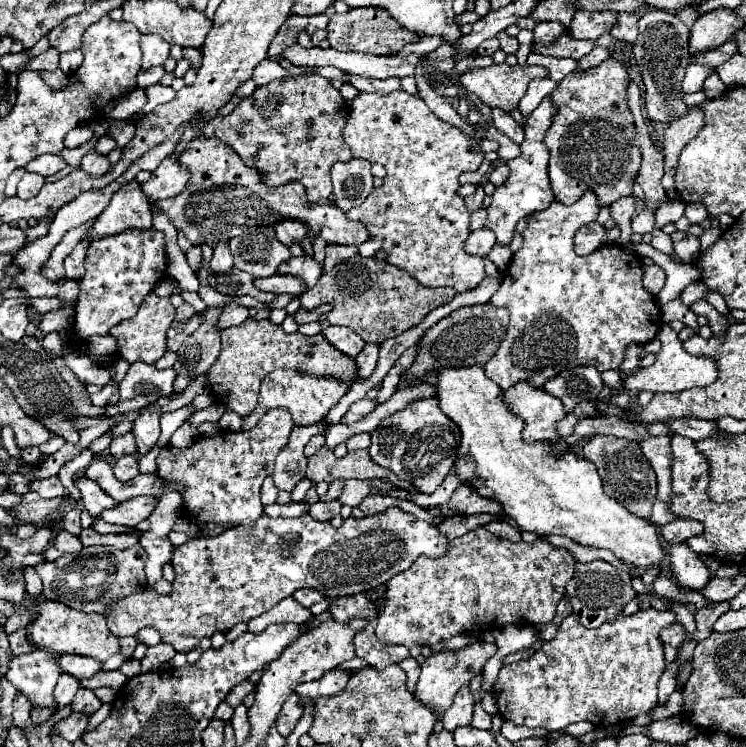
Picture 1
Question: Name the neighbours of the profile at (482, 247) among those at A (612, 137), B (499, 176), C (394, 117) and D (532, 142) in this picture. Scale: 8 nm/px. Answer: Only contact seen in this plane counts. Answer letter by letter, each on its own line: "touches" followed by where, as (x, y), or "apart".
A: apart
B: apart
C: touches (469, 253)
D: touches (492, 232)

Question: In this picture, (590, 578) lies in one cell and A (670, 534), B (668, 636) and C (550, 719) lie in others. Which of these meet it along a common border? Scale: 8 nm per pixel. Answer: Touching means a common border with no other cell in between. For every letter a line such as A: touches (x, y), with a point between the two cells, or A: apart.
A: apart
B: apart
C: touches (599, 626)

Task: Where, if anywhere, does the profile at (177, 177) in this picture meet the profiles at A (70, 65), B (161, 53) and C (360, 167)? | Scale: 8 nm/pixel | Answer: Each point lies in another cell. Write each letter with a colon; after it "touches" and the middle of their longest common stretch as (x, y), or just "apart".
A: apart
B: apart
C: apart

